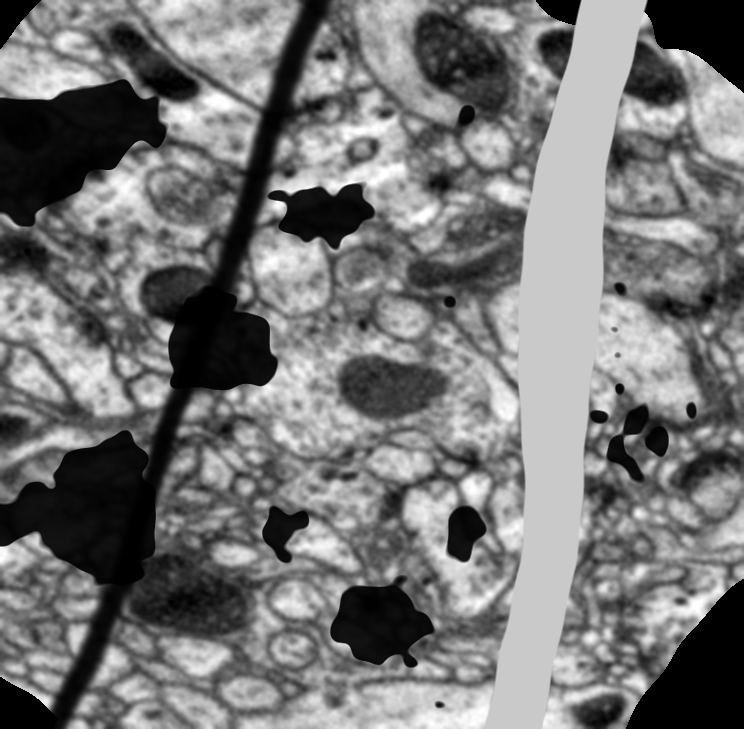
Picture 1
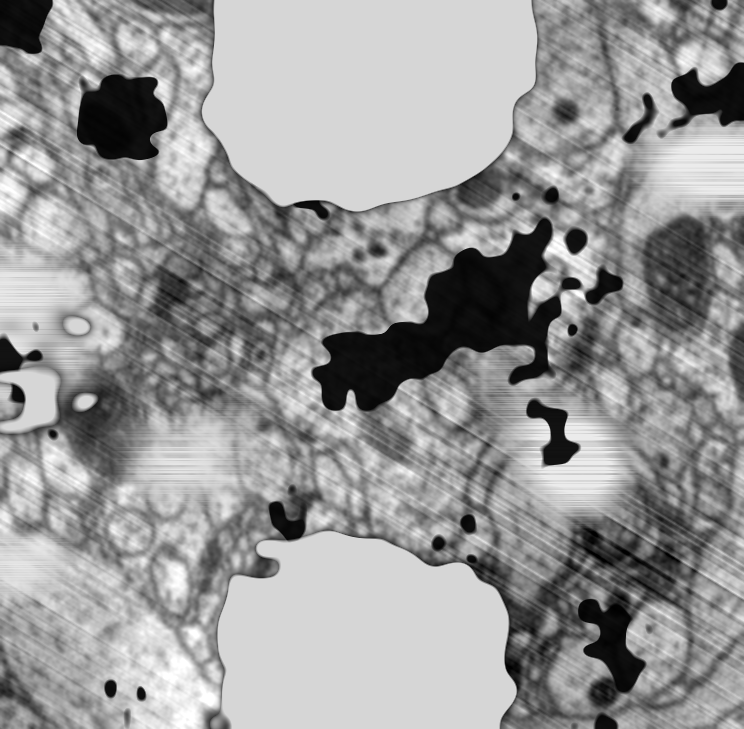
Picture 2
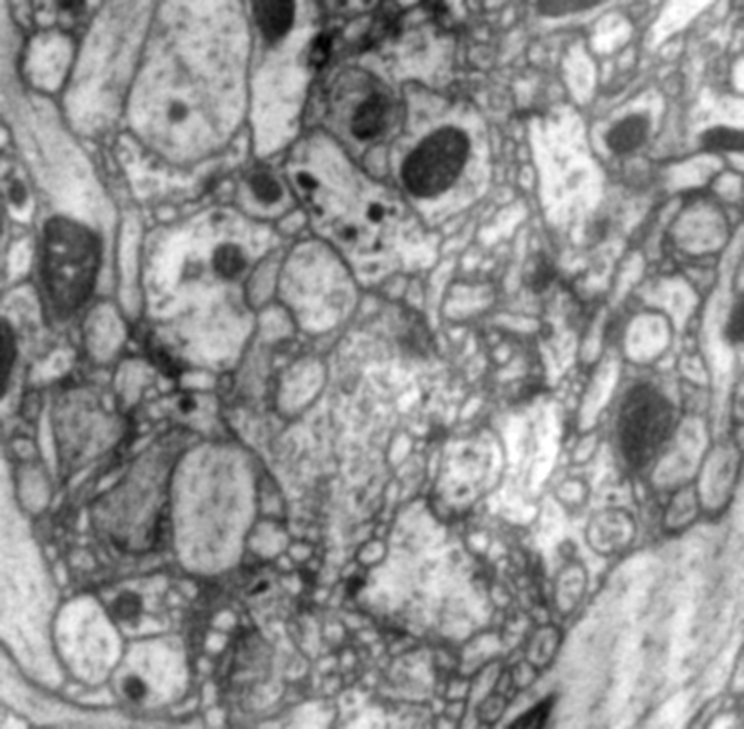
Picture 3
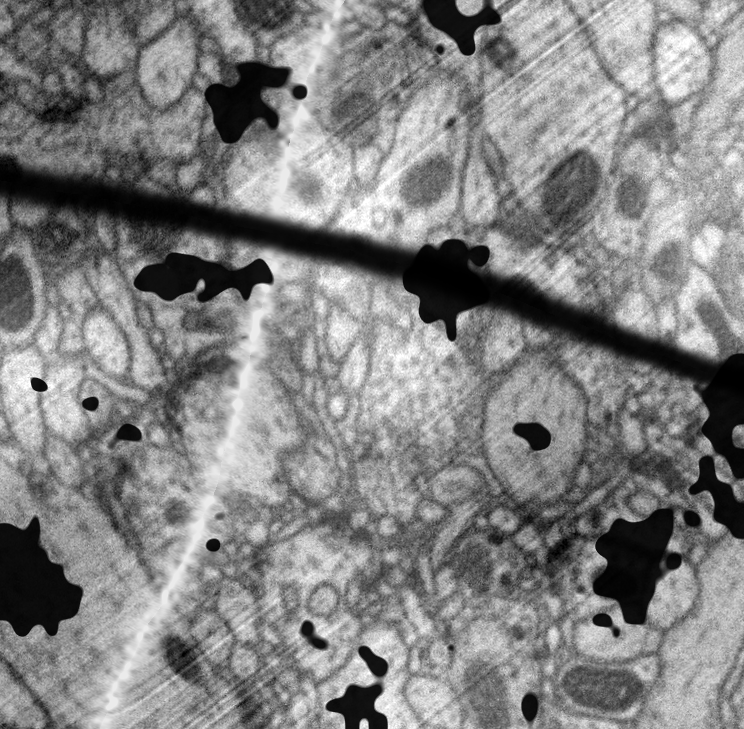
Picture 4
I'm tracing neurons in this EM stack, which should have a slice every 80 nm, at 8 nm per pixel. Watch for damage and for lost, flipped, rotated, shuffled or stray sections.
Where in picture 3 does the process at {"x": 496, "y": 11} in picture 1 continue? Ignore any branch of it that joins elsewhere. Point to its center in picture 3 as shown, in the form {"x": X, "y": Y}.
{"x": 18, "y": 262}

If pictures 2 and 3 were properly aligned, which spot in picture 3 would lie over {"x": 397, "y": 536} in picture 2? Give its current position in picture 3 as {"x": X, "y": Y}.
{"x": 345, "y": 536}

